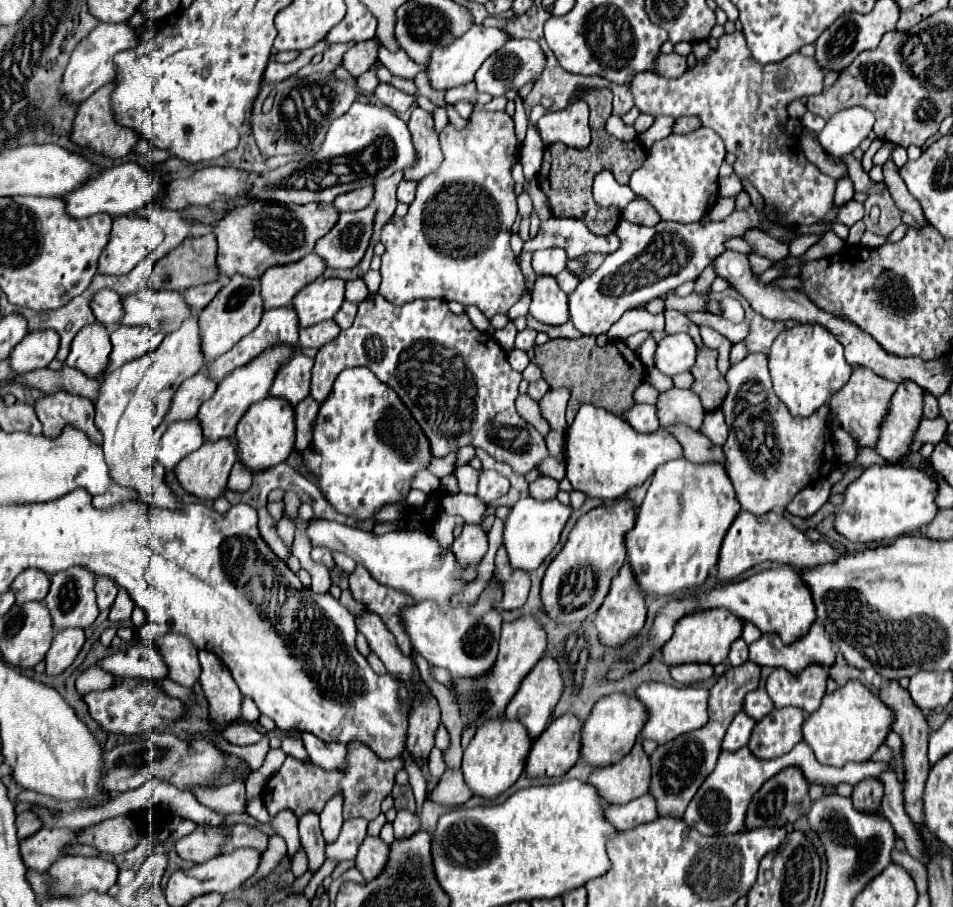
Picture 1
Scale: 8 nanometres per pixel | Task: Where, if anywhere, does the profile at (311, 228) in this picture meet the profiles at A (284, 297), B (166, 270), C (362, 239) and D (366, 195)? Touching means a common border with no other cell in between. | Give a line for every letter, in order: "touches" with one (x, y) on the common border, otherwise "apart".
A: touches (288, 263)
B: touches (217, 254)
C: touches (326, 233)
D: touches (336, 207)

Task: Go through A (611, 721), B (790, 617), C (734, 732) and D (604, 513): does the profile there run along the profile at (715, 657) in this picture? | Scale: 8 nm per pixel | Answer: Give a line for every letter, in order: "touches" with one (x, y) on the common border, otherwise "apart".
A: apart
B: touches (700, 611)
C: apart
D: apart

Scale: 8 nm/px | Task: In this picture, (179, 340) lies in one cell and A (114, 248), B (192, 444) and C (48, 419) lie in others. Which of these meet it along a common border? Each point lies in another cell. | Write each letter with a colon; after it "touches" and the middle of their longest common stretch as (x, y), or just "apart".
A: apart
B: touches (157, 460)
C: touches (96, 425)

